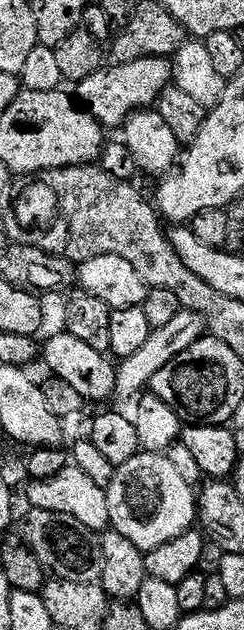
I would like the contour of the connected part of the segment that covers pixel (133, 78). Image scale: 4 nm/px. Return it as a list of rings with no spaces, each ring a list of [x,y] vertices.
[[[150,57],[142,61],[112,63],[101,67],[98,73],[90,73],[86,81],[78,84],[78,99],[101,127],[120,129],[136,111],[151,108],[173,79],[174,67],[168,59]]]

